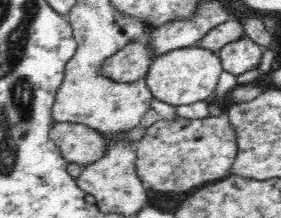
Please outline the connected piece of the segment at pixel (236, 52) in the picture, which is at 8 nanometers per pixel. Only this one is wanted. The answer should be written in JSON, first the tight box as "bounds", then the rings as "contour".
{"bounds":[218,35,264,78],"contour":[[[246,35],[237,42],[223,46],[218,52],[221,55],[224,72],[237,78],[259,69],[264,51],[262,46],[257,45]]]}

